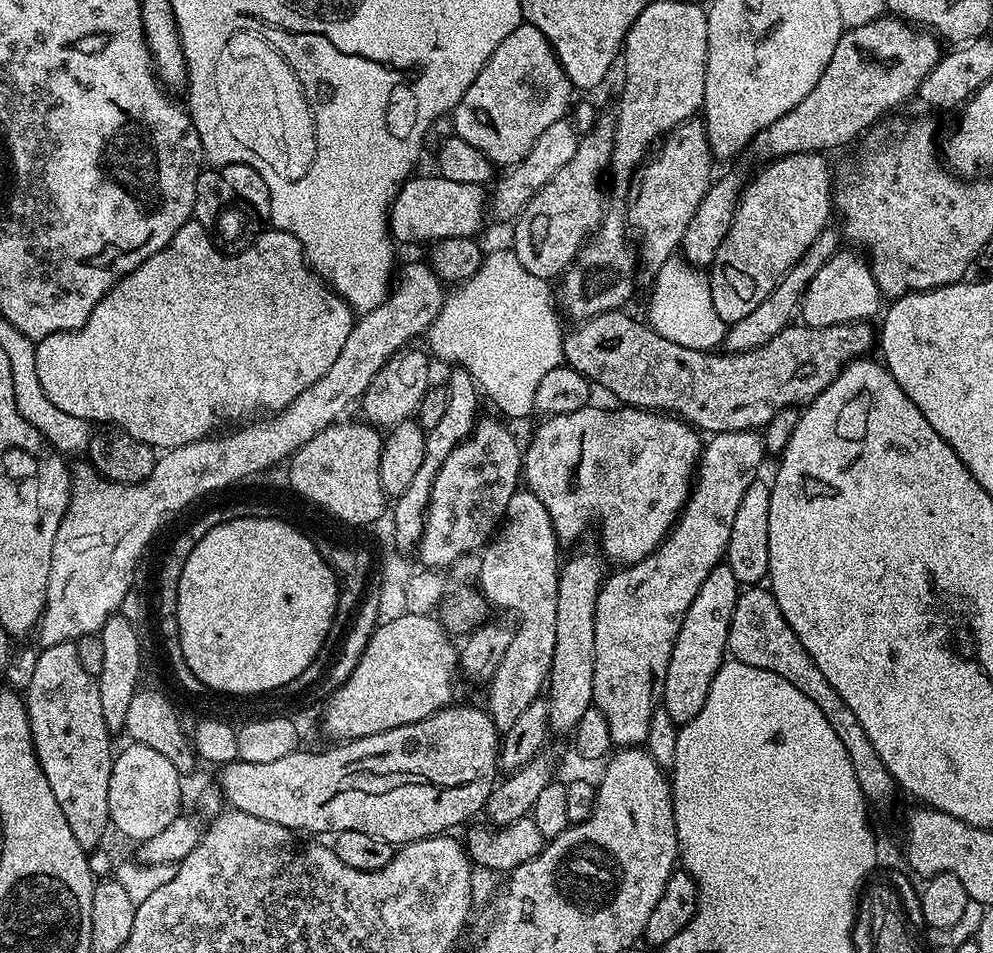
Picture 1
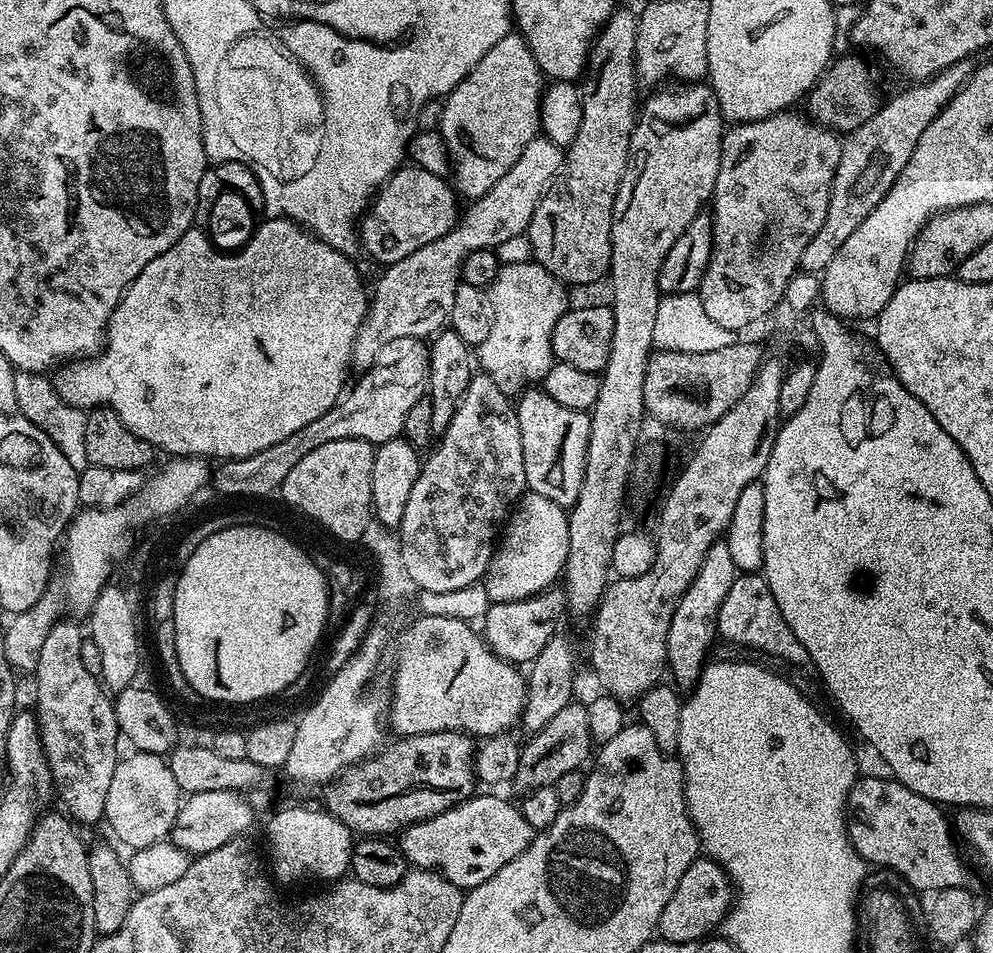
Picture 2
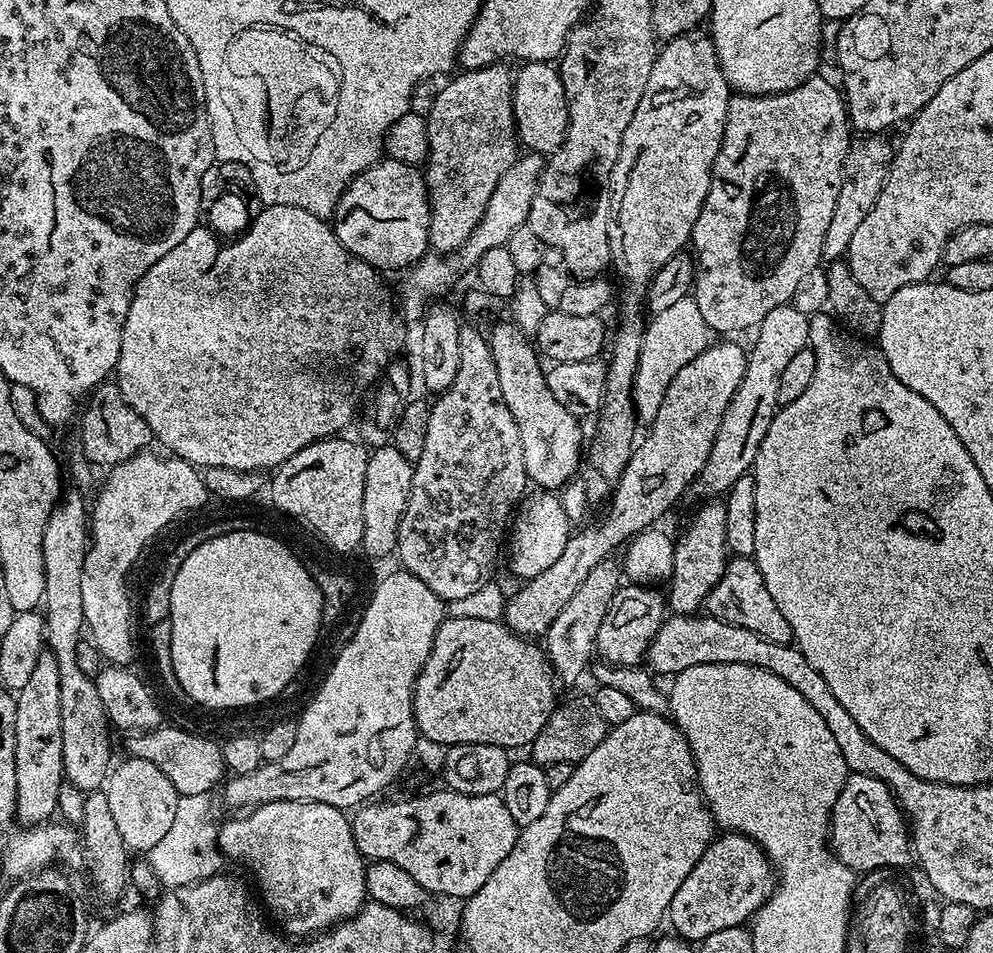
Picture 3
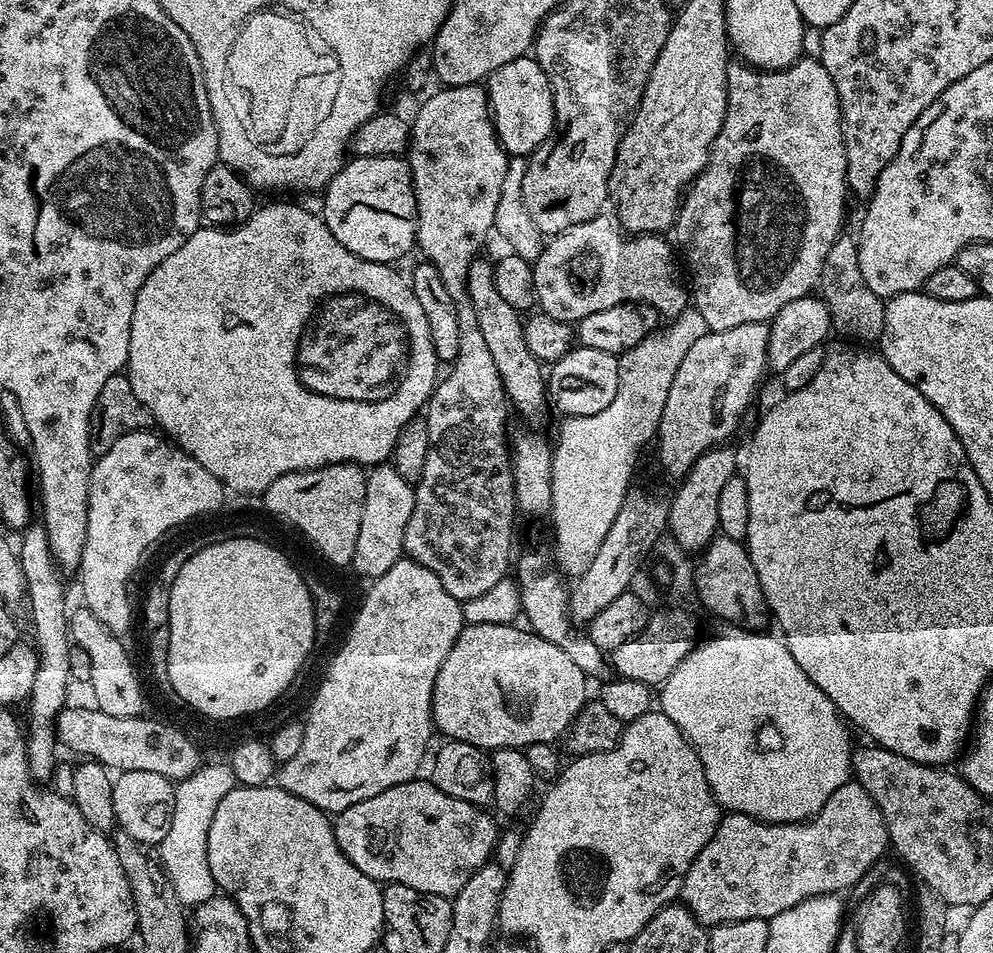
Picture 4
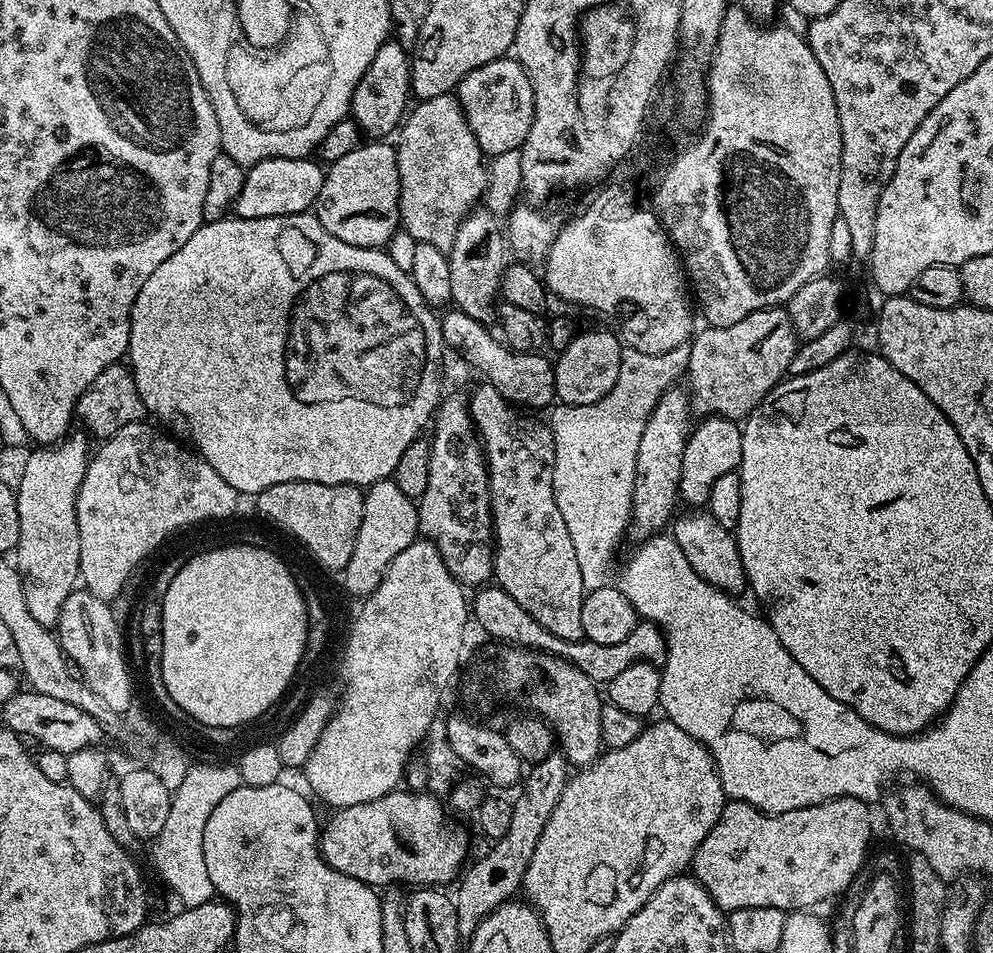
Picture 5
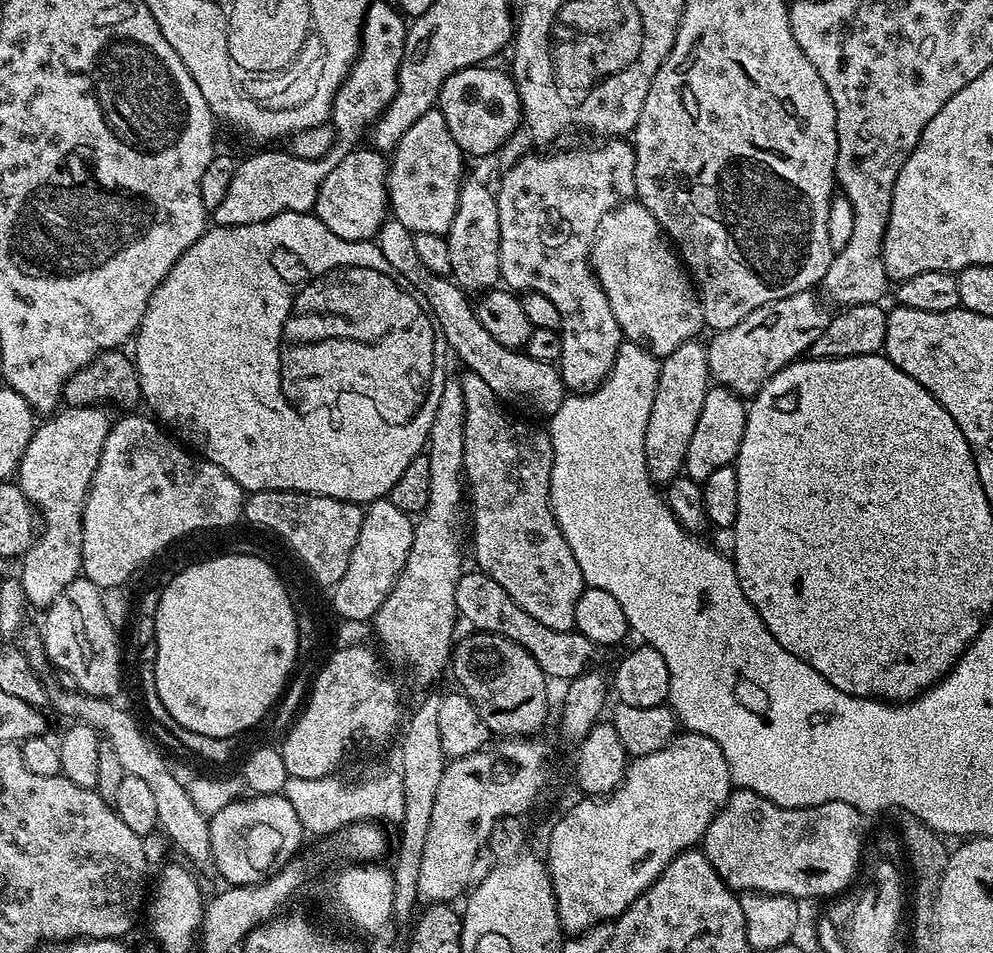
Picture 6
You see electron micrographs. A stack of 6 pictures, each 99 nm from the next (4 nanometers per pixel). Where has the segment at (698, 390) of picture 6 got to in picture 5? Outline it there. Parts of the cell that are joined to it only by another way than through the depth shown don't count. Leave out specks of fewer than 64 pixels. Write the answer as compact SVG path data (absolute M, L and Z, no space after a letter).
M673 386L667 388L660 396L655 410L646 422L646 430L642 430L634 470L630 521L630 536L633 536L636 542L643 542L649 536L663 533L677 511L676 504L678 505L680 500L680 479L682 478L682 450L686 450L688 433L693 420L693 410L687 391L683 387Z

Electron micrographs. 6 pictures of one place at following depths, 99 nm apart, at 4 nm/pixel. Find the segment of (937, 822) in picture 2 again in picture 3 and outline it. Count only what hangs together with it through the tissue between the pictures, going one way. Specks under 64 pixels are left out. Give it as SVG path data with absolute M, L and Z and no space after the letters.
M851 773L832 807L830 848L853 873L875 868L904 868L913 859L908 821L892 791L878 778Z

